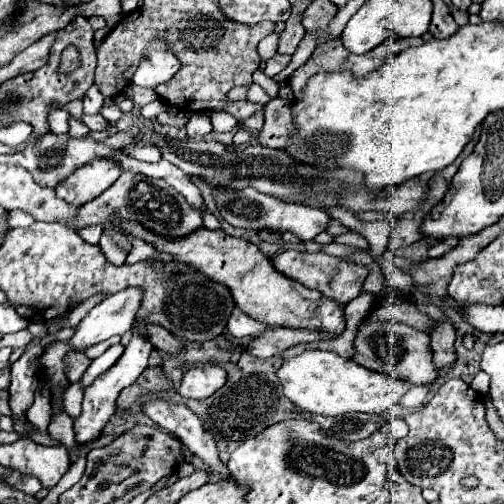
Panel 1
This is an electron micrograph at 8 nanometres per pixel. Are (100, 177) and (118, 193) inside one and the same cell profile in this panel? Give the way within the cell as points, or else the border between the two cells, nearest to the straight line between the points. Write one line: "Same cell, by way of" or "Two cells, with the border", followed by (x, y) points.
Two cells, with the border (80, 207), (100, 196), (126, 171)

